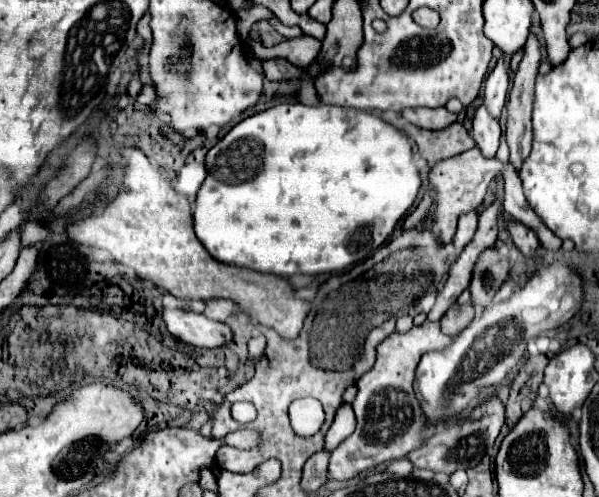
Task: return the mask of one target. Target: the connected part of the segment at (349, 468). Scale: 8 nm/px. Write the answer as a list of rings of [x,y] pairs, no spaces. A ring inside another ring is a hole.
[[[425,321],[419,327],[411,327],[407,333],[391,333],[377,347],[377,361],[371,371],[367,371],[357,381],[357,397],[351,403],[357,419],[355,431],[331,453],[329,459],[329,479],[347,481],[363,471],[375,469],[393,459],[403,459],[409,451],[417,449],[425,437],[435,429],[425,427],[419,401],[413,393],[413,377],[417,363],[423,353],[443,349],[451,343],[451,337],[441,331],[439,323]]]

